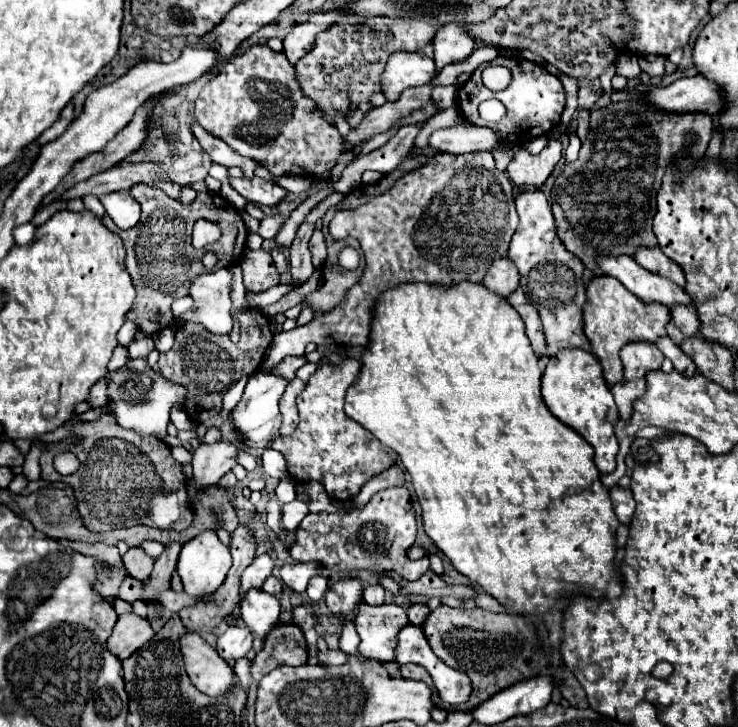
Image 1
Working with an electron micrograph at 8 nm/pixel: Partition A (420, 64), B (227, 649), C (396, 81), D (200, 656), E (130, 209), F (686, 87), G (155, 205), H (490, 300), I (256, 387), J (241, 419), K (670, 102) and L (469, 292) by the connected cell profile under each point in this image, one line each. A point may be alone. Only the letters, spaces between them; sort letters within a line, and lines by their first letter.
A C
B
D
E
F K
G
H L
I J

